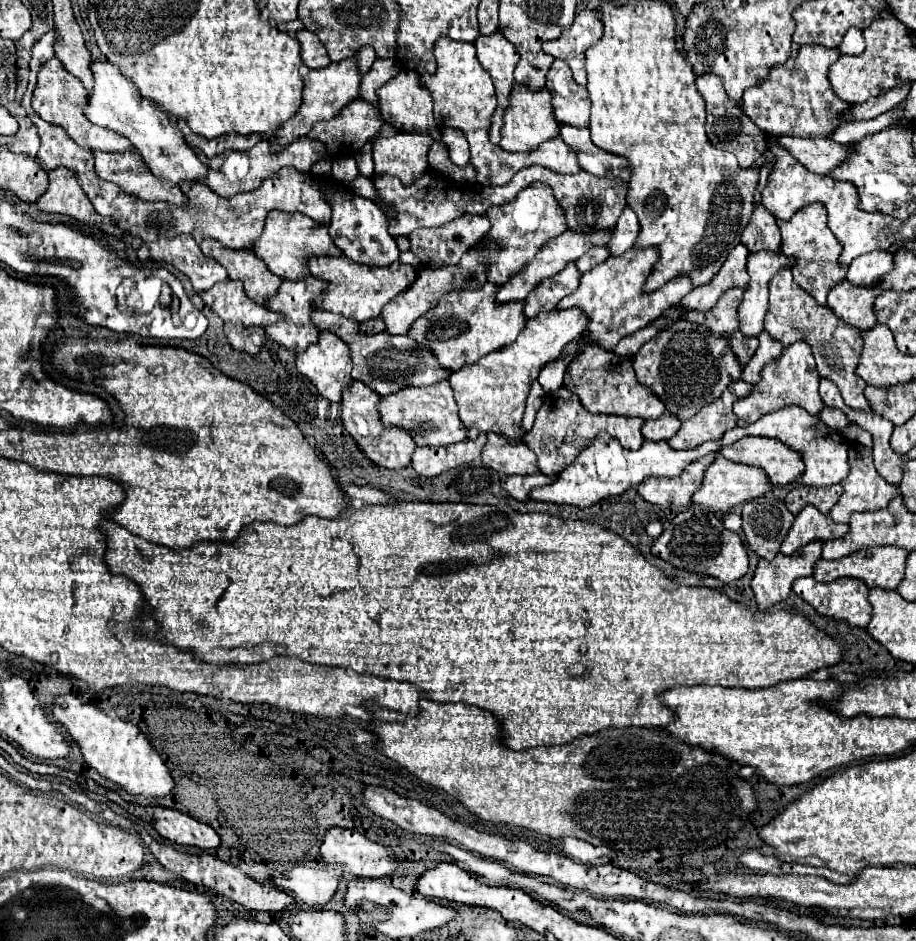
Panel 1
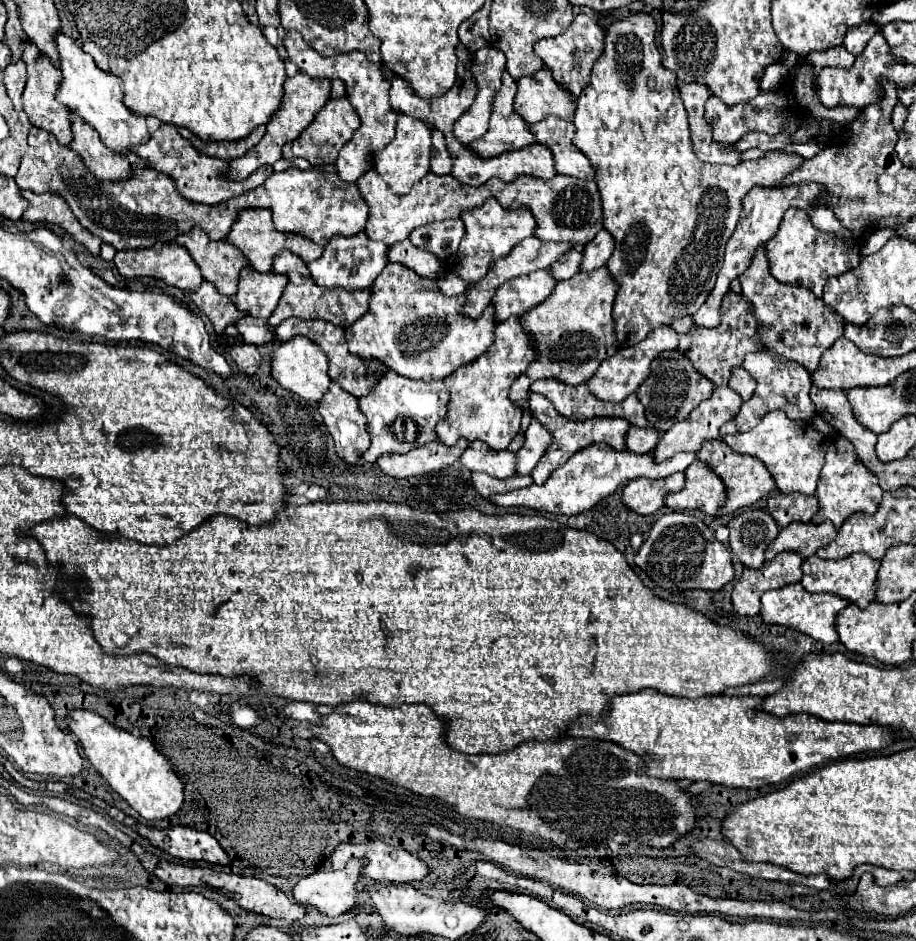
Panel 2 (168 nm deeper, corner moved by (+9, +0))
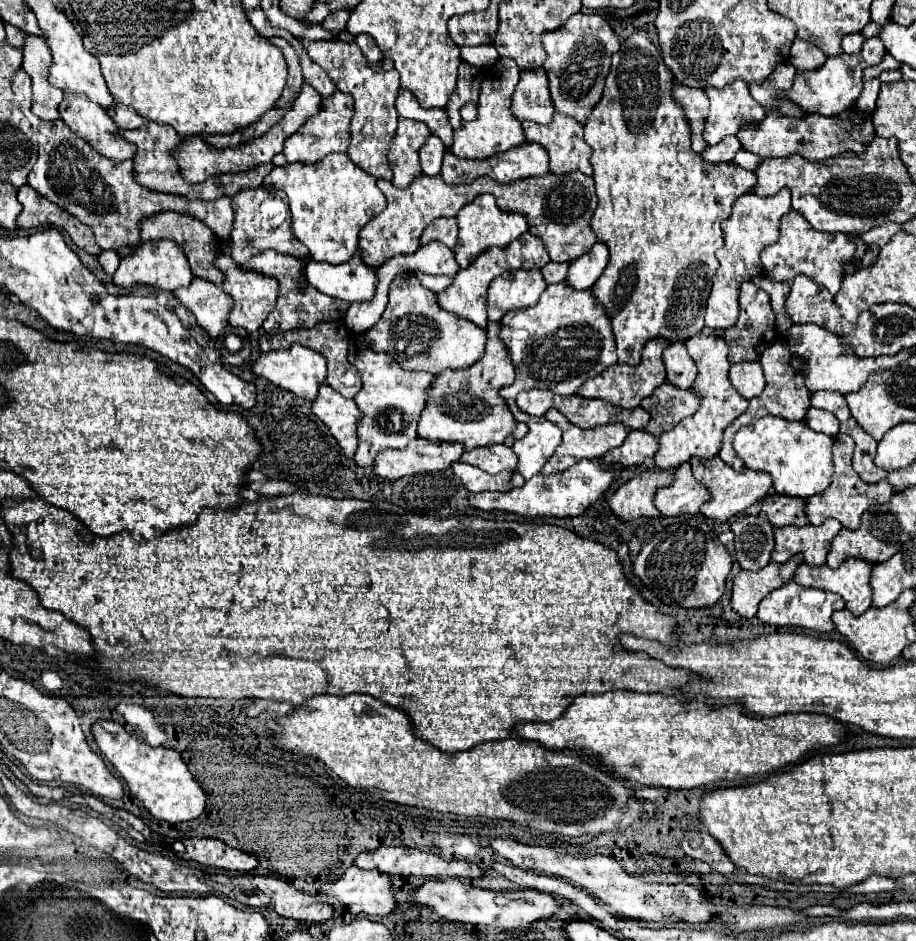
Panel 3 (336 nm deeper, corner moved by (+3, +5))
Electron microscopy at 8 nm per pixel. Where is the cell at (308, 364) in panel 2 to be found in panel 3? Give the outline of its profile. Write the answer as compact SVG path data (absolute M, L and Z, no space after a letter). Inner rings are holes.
M293 344L287 350L273 350L273 352L261 354L261 358L253 364L253 372L257 376L267 378L275 386L281 386L283 390L291 390L293 394L297 394L301 398L307 398L307 400L315 400L315 394L317 394L319 386L327 378L325 358L319 352L315 352L307 346L301 346L301 344Z

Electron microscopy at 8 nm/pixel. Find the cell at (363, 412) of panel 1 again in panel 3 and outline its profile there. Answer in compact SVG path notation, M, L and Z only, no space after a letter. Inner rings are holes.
M323 384L317 398L313 400L313 412L329 426L331 434L341 444L343 454L347 458L353 458L359 442L357 424L361 420L361 410L357 404L351 398L341 396L329 384Z

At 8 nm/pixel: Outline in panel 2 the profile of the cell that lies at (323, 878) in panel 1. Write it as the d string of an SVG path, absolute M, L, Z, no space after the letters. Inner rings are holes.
M349 861L343 871L317 871L303 877L295 889L293 897L297 903L307 903L329 917L337 917L353 911L357 901L357 883L363 875L361 867L365 863Z

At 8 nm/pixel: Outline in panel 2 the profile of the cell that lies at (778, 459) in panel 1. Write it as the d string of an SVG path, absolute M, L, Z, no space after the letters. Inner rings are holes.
M717 439L717 441L709 441L705 443L699 451L697 451L697 461L705 463L711 471L715 471L723 483L725 483L725 503L723 507L719 507L717 511L717 517L723 517L723 515L731 515L735 513L737 509L741 507L749 507L753 503L757 503L761 497L765 497L767 493L771 493L775 489L775 483L773 483L773 477L769 475L767 467L757 461L755 457L747 457L747 455L735 455L733 451L729 451L729 447L725 445L725 441Z

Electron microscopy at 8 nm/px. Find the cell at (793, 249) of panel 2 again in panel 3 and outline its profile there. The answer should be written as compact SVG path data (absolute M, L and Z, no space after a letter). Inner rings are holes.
M791 210L781 218L781 238L761 252L765 276L775 282L791 282L797 274L807 274L813 282L825 286L831 294L837 294L845 276L847 264L855 258L855 242L843 232L813 230L811 224Z

